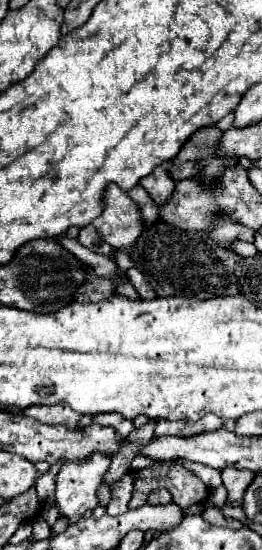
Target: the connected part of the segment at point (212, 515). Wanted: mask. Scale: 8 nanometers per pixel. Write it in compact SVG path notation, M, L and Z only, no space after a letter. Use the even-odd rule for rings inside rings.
M214 506L204 508L202 518L204 518L208 524L212 524L212 526L220 526L220 528L232 528L232 530L240 530L240 528L244 526L240 520L234 520L234 518L226 518L226 516L222 516L222 512L220 512L218 508L214 508Z

